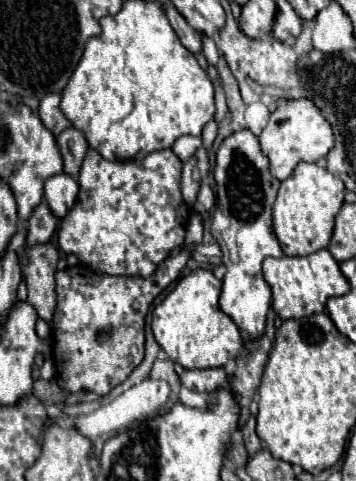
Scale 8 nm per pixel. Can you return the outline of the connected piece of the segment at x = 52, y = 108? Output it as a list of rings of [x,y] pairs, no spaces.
[[[46,94],[40,100],[40,120],[54,136],[58,136],[62,130],[70,126],[70,122],[64,118],[60,110],[60,94]]]

